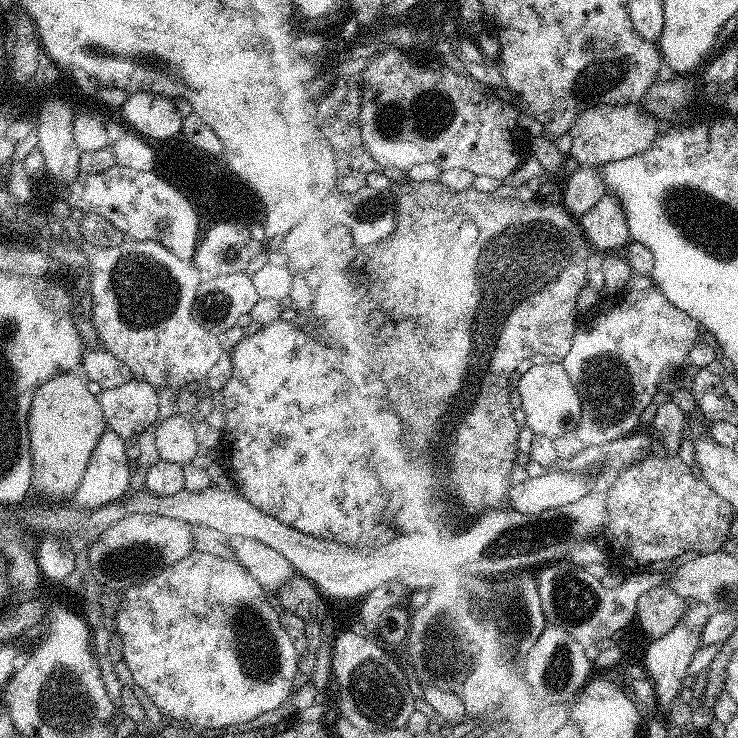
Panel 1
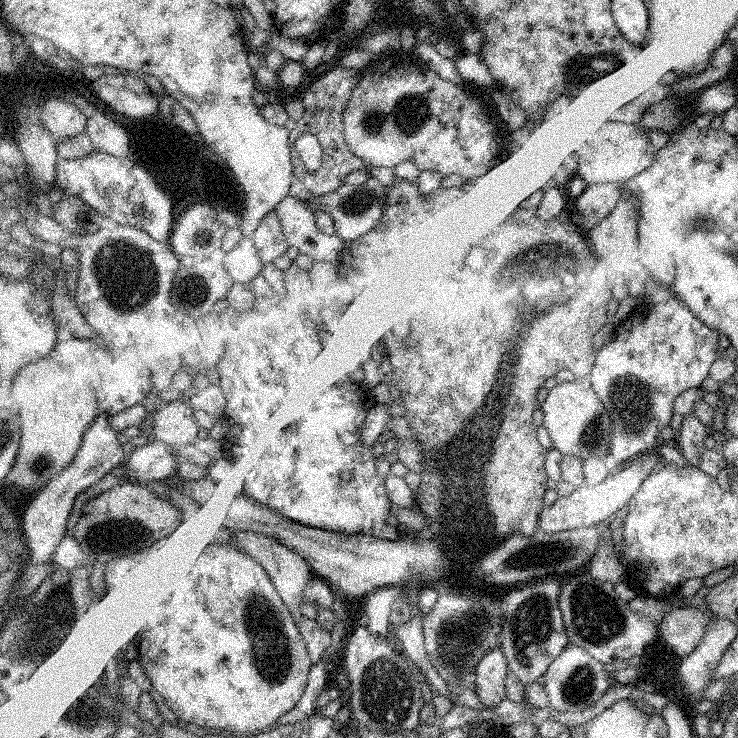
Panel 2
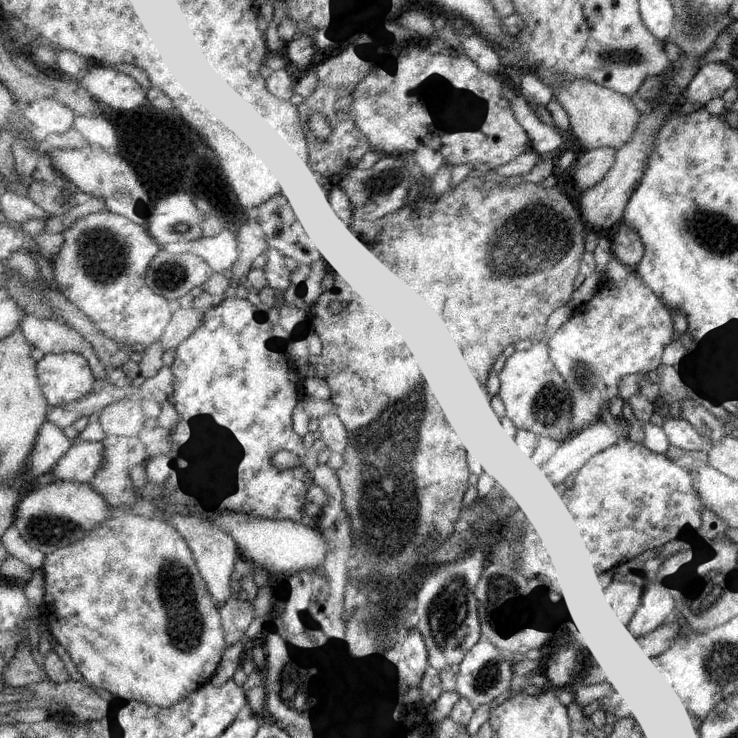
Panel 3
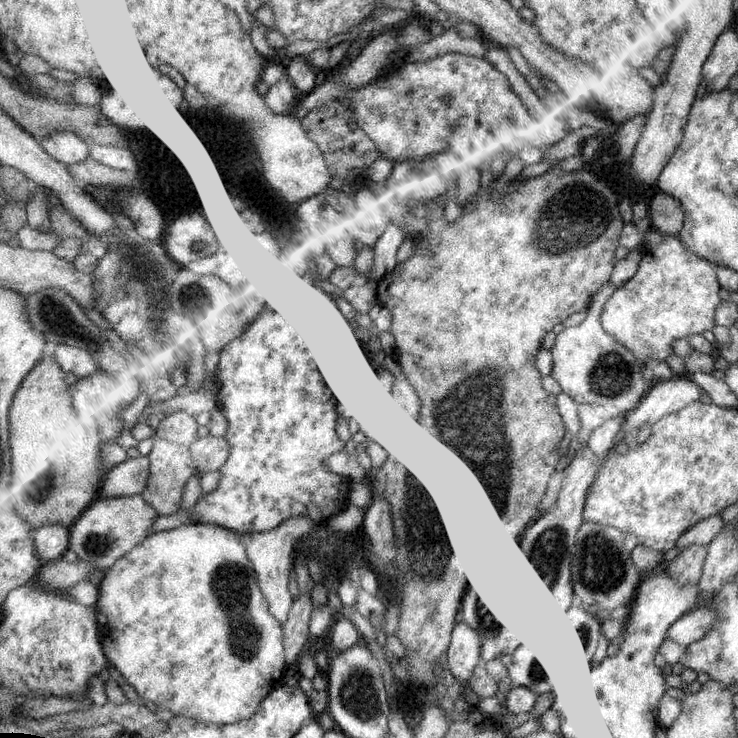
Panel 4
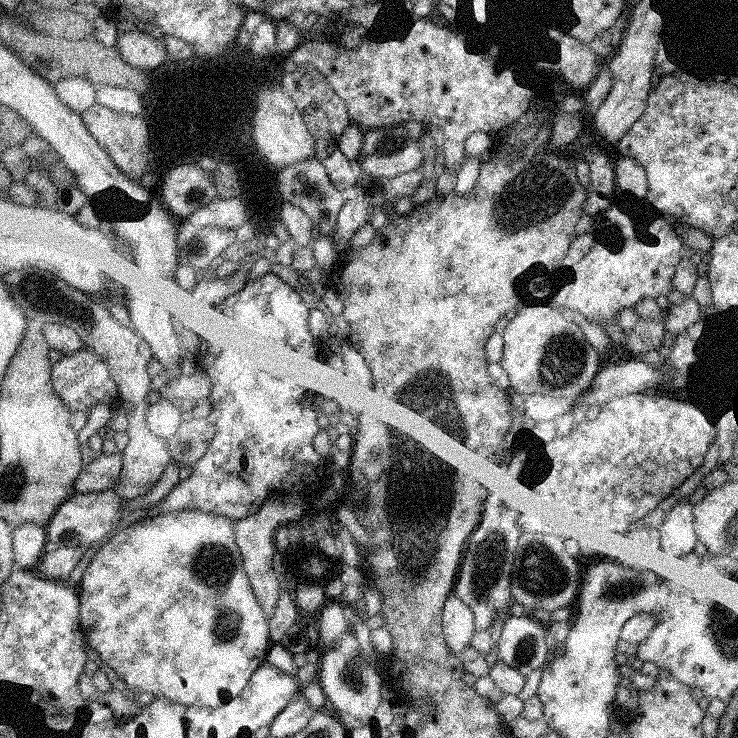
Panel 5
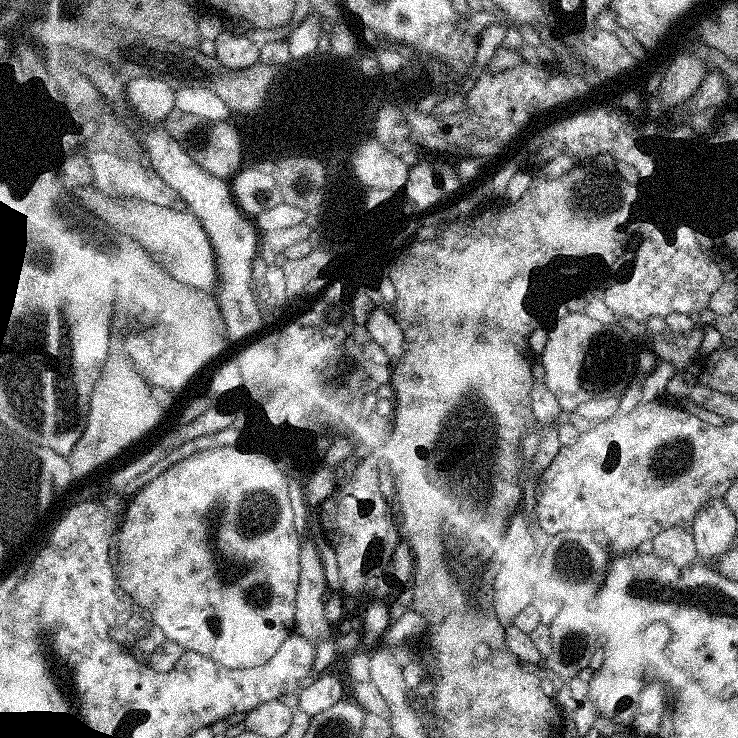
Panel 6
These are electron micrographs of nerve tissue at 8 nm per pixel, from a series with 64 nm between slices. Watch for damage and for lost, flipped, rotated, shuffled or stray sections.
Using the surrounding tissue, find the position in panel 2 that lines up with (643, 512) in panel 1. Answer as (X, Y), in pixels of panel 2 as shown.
(669, 533)

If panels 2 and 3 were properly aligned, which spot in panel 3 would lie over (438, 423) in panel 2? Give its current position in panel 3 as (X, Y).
(365, 408)

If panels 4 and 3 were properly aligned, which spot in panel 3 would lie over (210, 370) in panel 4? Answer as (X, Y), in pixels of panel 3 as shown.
(168, 360)

